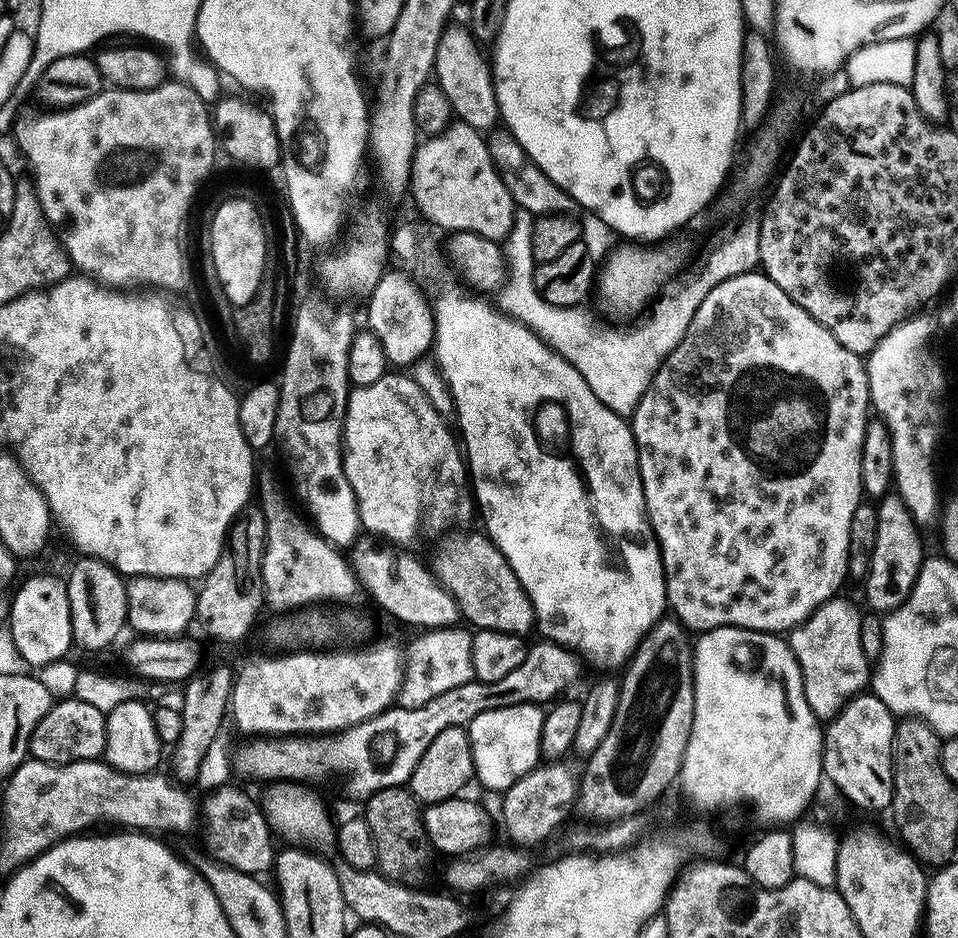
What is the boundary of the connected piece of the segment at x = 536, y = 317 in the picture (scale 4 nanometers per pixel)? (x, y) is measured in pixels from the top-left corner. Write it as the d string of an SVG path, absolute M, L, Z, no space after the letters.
M523 206L516 208L512 229L502 244L504 259L508 261L509 276L507 284L498 293L500 311L525 324L559 356L566 358L566 362L570 362L570 366L574 366L574 370L578 370L578 374L586 378L586 386L594 390L596 397L607 408L614 410L619 416L631 417L660 364L679 342L680 324L672 324L672 328L668 328L668 324L660 324L660 320L664 320L664 312L658 312L656 320L652 320L644 329L637 328L625 334L600 328L595 311L562 314L562 309L558 306L550 306L550 302L540 297L532 281L534 261L530 238L533 223L534 217L530 210Z

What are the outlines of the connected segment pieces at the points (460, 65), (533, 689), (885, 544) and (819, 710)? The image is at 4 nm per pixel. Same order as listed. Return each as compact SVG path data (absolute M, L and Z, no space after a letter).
M445 29L434 62L434 80L444 92L452 107L455 119L462 124L469 124L481 134L487 133L501 119L500 104L496 100L496 85L487 63L476 52L474 38L467 29Z
M540 642L544 644L532 644L528 649L526 658L518 670L513 670L511 674L506 674L506 678L498 678L498 682L486 682L485 684L473 682L464 684L460 688L452 690L452 696L444 695L444 700L440 698L440 704L432 701L432 708L448 708L448 704L456 704L456 700L464 700L464 716L476 716L486 710L495 708L505 708L515 704L538 704L547 705L557 698L563 697L568 687L580 676L580 660L571 648L565 648L562 644L551 642Z
M889 494L879 501L876 508L878 530L874 538L874 548L868 567L868 575L862 580L864 596L868 604L879 614L892 612L911 594L914 582L920 573L920 565L926 559L920 538L916 534L917 525L911 513L897 495Z
M833 598L817 608L807 620L791 629L789 648L800 667L806 702L821 721L827 722L870 684L870 668L860 641L860 616L852 604Z

